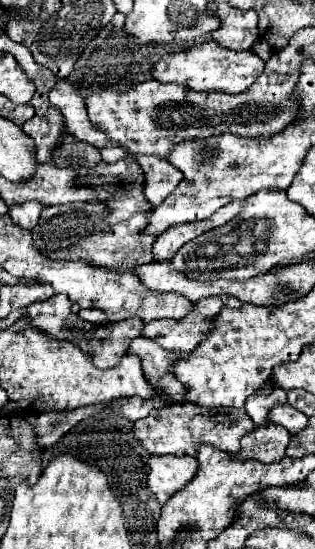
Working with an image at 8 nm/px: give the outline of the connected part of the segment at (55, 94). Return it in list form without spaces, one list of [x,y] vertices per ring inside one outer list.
[[[58,80],[50,92],[50,104],[58,108],[60,114],[64,116],[64,132],[70,132],[78,136],[78,140],[86,140],[98,146],[104,162],[116,162],[124,156],[124,150],[118,144],[108,140],[100,130],[96,130],[88,122],[84,100],[72,82]]]

